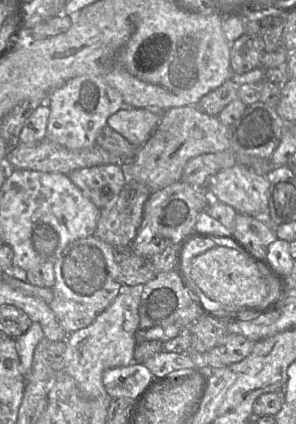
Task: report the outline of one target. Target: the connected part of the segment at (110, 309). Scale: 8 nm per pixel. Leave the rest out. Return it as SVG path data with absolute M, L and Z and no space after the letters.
M143 285L123 286L113 302L87 327L66 338L65 371L89 398L106 398L103 373L110 368L129 366L134 362L135 331L139 324L138 307Z

